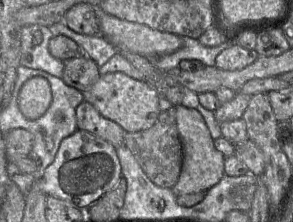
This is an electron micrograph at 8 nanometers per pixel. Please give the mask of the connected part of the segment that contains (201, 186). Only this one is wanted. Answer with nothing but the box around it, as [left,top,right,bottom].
[171,105,225,196]

